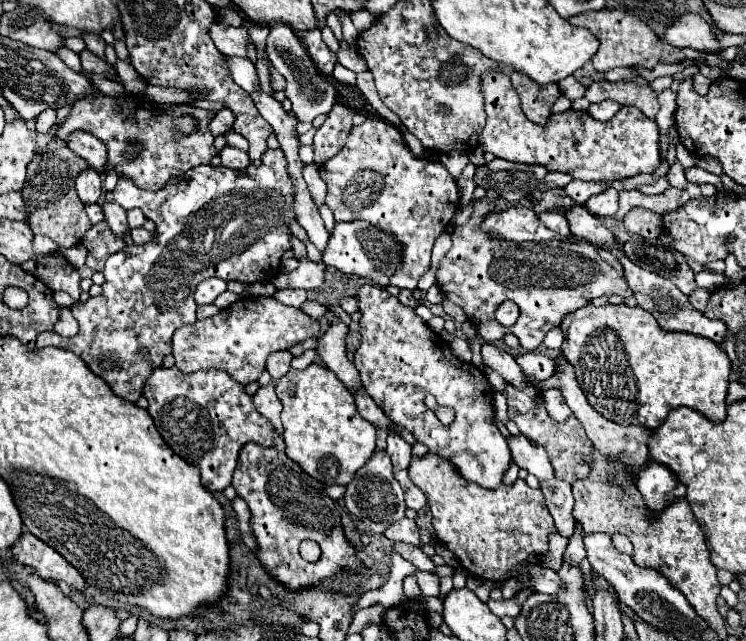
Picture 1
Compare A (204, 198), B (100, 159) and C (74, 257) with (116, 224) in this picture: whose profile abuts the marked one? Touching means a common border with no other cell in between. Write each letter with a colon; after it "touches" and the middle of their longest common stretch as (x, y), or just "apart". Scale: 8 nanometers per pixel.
A: touches (117, 203)
B: apart
C: apart

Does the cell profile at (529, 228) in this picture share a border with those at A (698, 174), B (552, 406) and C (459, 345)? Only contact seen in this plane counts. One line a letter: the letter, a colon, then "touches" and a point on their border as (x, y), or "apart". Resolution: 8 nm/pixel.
A: apart
B: apart
C: apart

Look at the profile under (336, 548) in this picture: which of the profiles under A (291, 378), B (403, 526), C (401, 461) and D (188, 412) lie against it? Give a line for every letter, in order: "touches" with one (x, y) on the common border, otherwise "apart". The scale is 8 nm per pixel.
A: touches (302, 469)
B: apart
C: apart
D: touches (239, 454)

